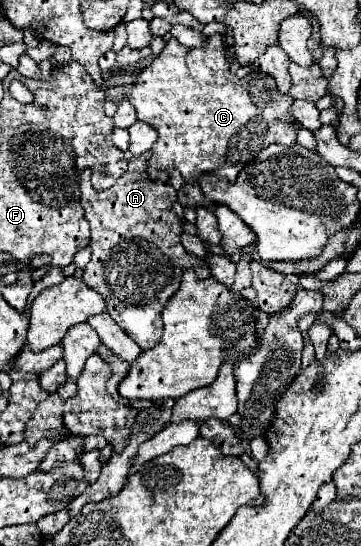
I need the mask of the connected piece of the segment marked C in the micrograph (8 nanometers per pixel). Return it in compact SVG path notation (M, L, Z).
M221 34L209 36L207 42L199 48L181 46L175 38L171 38L165 44L163 52L141 70L137 82L133 84L129 100L135 106L139 120L147 122L159 132L159 140L151 148L153 156L147 166L151 178L157 178L159 168L175 168L181 172L183 180L197 180L203 172L213 172L233 182L243 164L247 164L247 160L253 160L269 144L295 144L299 128L297 120L289 114L293 98L279 92L275 80L269 74L251 72L243 80L237 80L237 76L229 72Z

